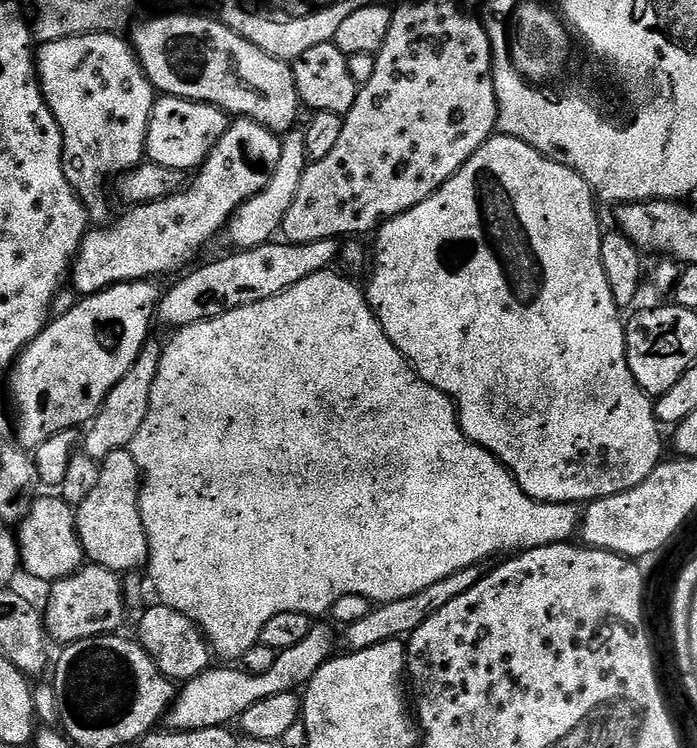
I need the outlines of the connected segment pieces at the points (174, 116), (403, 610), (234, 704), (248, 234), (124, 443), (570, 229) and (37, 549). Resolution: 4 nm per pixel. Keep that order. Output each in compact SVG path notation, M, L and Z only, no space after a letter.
M161 95L152 108L148 127L147 159L158 166L166 166L183 173L187 173L188 168L199 169L214 150L214 146L218 146L229 126L228 113L221 108L215 108L213 104L199 104L177 96Z
M480 566L458 570L458 574L450 574L450 578L442 578L442 582L436 582L434 586L426 586L426 590L419 594L410 594L410 598L398 598L398 602L377 604L366 618L343 629L342 644L345 644L348 652L361 652L370 650L370 646L382 646L382 642L404 640L411 636L414 630L418 630L418 626L424 625L426 618L438 614L442 606L450 606L454 598L462 598L462 594L466 594L466 590L474 587L485 574L485 569Z
M324 622L313 623L310 634L306 634L306 638L298 642L298 646L290 646L290 650L279 653L274 666L270 666L266 674L250 674L236 666L213 666L198 678L187 681L177 691L176 699L168 710L167 727L177 732L222 728L239 721L240 716L250 710L250 706L262 702L265 698L303 689L314 678L314 674L318 674L321 666L332 659L332 647L338 644L337 637L335 640L331 630L320 623Z
M293 130L287 133L282 140L282 158L278 162L278 170L274 170L274 178L270 178L266 190L262 190L254 198L246 201L228 219L226 237L228 236L229 242L233 244L231 246L233 249L243 250L262 246L275 237L272 236L275 232L277 235L283 229L284 219L290 210L290 206L294 206L294 198L298 194L302 174L309 163L306 146L304 145L303 131Z
M156 336L148 338L142 348L142 354L139 355L130 372L107 395L107 400L100 408L99 414L85 431L87 434L82 438L83 451L98 462L102 462L116 449L131 447L134 435L138 434L142 423L145 422L146 414L149 413L150 392L153 390L161 356L164 354L165 345L157 338Z
M493 134L435 194L423 200L418 206L406 210L400 216L395 216L392 220L386 220L380 225L378 229L380 237L376 240L376 257L373 260L371 257L370 260L370 268L371 264L373 268L372 277L369 278L368 284L366 283L368 304L372 307L372 312L378 318L382 330L386 330L386 338L390 338L390 342L394 342L396 349L408 359L412 369L427 384L434 386L438 390L442 390L451 398L452 403L456 405L456 415L460 417L460 425L466 434L466 438L470 438L478 446L482 446L491 456L495 456L507 468L509 474L515 478L518 486L527 496L535 500L541 500L547 504L575 504L577 506L584 506L594 500L610 498L614 494L622 494L626 490L634 490L634 486L638 486L642 482L646 482L646 478L650 478L653 470L662 463L662 457L665 455L665 453L663 454L664 448L666 452L665 441L664 444L660 441L662 425L656 421L656 409L653 397L646 395L638 386L634 374L630 374L626 338L624 337L626 324L622 319L622 309L614 302L614 294L610 290L610 282L606 282L606 270L602 270L602 227L600 228L600 216L596 213L596 207L598 207L598 201L593 196L592 187L586 182L586 178L582 178L582 174L570 170L570 166L562 166L558 162L554 162L550 158L538 154L538 150L534 150L534 146L526 146L526 142L522 142L518 138Z
M41 495L33 499L30 510L18 525L15 538L20 546L20 563L23 571L28 571L36 580L55 582L64 580L67 576L75 576L85 563L86 557L76 529L73 505L60 499L59 495L44 495L48 496Z

